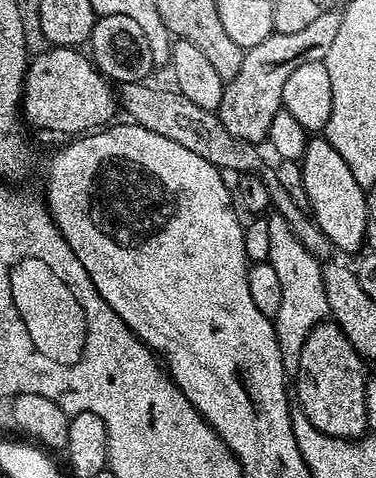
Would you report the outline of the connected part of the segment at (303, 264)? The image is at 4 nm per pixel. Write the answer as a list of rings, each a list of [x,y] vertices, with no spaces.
[[[272,214],[267,219],[267,236],[269,237],[269,257],[267,262],[273,265],[281,284],[281,309],[277,309],[275,332],[277,345],[281,349],[283,370],[293,373],[299,368],[301,345],[305,345],[305,337],[318,323],[328,318],[327,302],[325,301],[325,283],[323,270],[318,258],[310,255],[294,236],[293,231],[285,221],[285,217]]]

